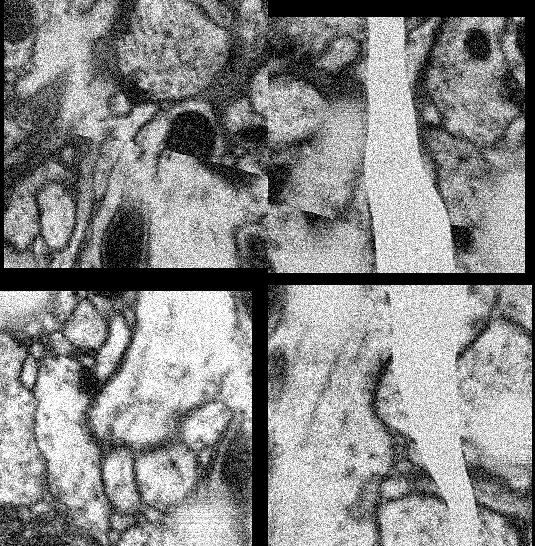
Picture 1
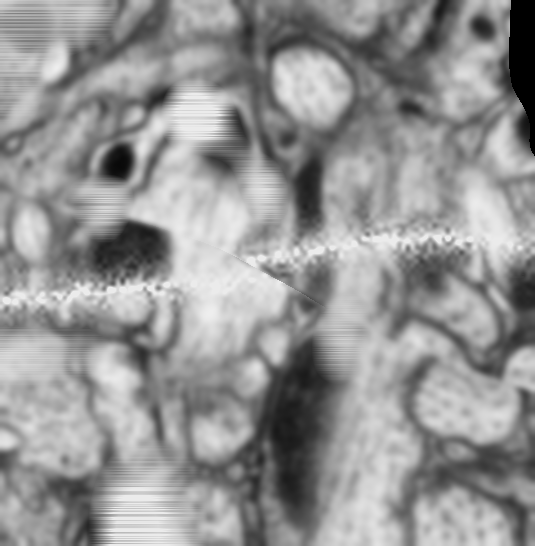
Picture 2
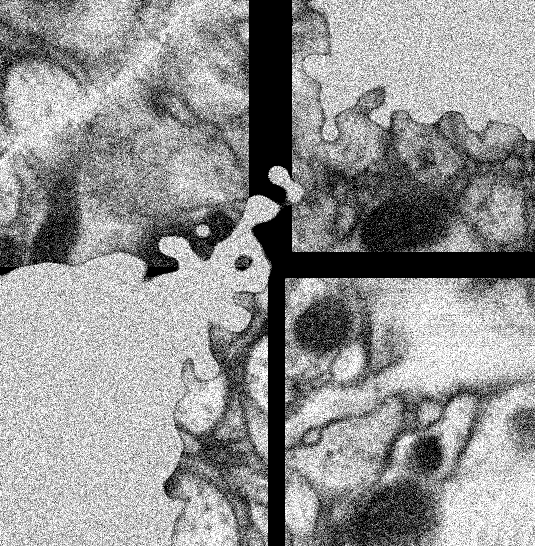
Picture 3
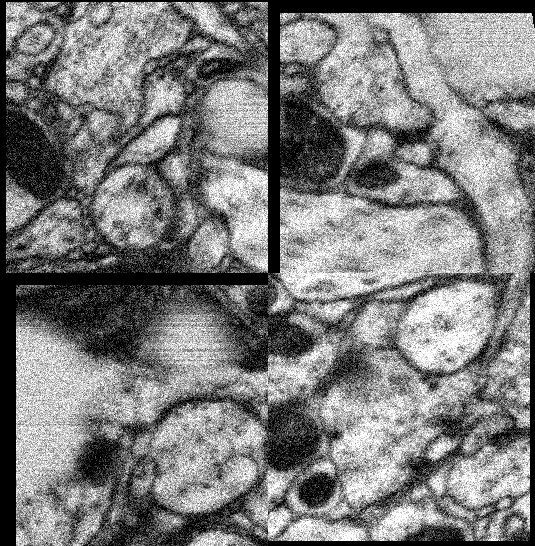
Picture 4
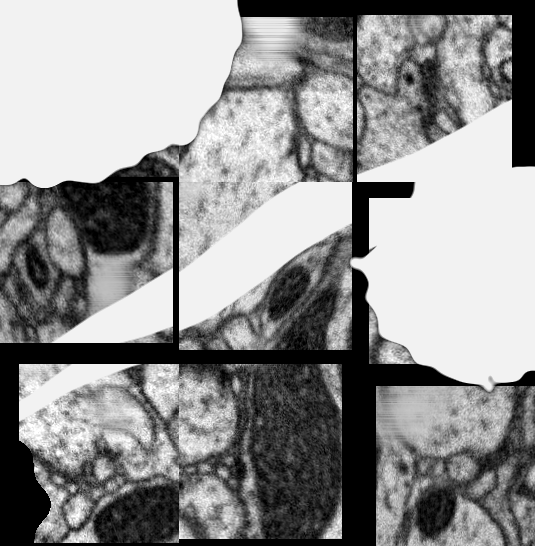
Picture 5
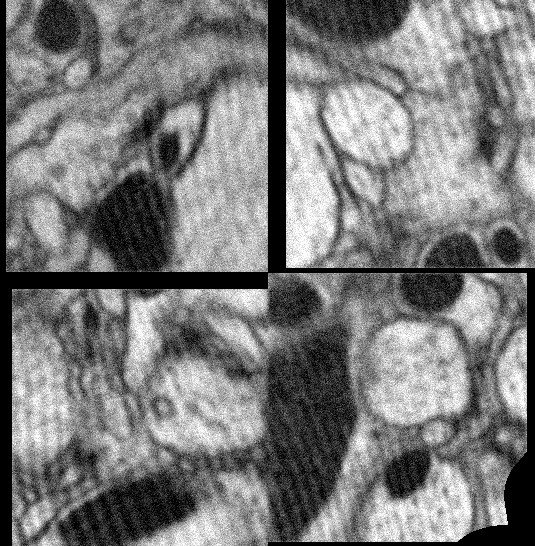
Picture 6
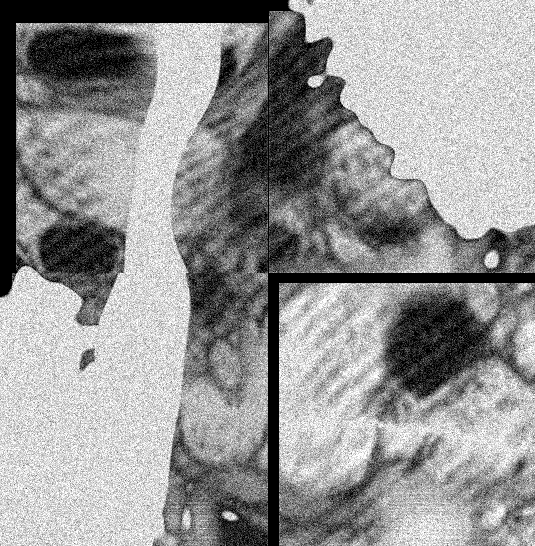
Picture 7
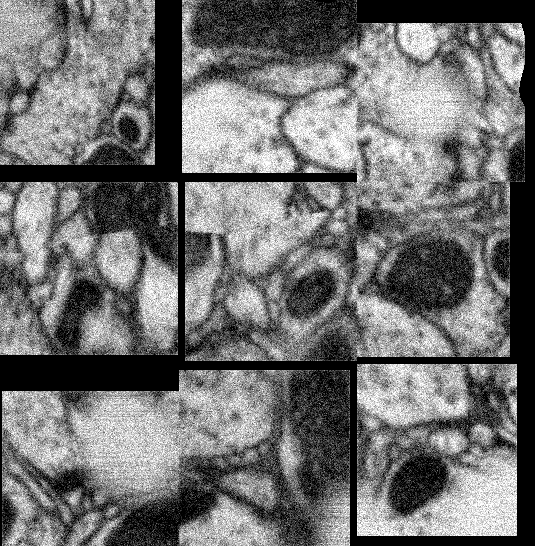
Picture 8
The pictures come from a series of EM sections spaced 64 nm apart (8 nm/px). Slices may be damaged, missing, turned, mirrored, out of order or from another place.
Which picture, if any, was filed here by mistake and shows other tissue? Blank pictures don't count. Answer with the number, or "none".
none

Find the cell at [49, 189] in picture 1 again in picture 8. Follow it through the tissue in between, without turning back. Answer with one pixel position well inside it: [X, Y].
[35, 208]

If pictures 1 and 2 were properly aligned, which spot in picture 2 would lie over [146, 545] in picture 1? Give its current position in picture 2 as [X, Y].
[197, 503]

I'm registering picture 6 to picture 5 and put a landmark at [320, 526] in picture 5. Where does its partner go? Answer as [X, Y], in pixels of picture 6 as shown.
[316, 504]

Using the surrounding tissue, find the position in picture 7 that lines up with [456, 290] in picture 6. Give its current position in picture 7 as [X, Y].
[47, 240]

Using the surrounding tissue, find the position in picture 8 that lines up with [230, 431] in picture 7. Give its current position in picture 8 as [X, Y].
[319, 118]

